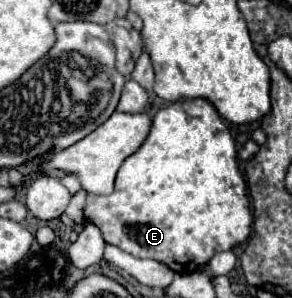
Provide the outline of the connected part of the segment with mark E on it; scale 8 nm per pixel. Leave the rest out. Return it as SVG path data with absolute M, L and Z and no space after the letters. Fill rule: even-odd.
M189 98L189 100L177 100L165 108L161 108L153 118L151 118L151 130L149 130L149 136L145 138L143 146L131 154L119 168L117 172L117 180L115 180L115 190L109 194L109 196L99 196L99 194L87 194L87 204L85 204L85 220L95 224L105 242L121 248L123 252L127 254L133 254L135 258L153 258L153 260L159 260L163 264L167 264L171 270L179 272L179 274L187 274L187 272L195 272L197 266L203 266L207 264L213 254L217 252L223 252L223 250L231 250L235 244L241 244L249 238L251 234L251 210L249 210L249 198L247 198L247 186L245 186L245 180L239 172L239 164L237 164L237 152L235 152L235 142L233 142L233 136L229 132L229 128L225 126L223 118L219 116L219 112L215 110L215 106L205 100L205 98Z

